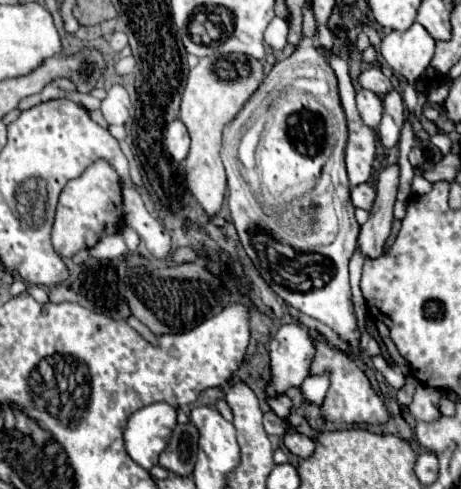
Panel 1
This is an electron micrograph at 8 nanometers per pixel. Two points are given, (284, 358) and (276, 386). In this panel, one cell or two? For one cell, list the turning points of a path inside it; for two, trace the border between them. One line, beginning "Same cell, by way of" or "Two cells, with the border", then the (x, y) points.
Same cell, by way of (282, 372)

